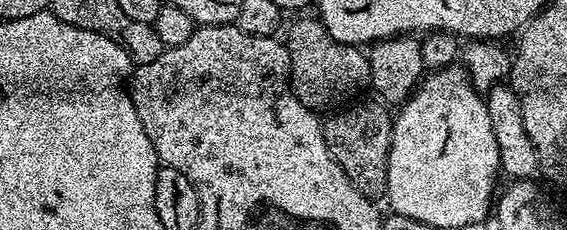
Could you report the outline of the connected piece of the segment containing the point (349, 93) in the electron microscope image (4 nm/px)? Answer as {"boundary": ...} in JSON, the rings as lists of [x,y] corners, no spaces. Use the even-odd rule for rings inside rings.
{"boundary":[[[315,17],[299,19],[291,28],[289,27],[286,28],[288,31],[285,42],[291,58],[291,78],[294,86],[301,92],[306,107],[316,113],[338,108],[354,100],[356,98],[354,95],[362,87],[366,88],[370,84],[369,61],[358,46],[339,43],[333,37],[329,37],[323,24]],[[326,107],[331,108],[326,109]]]}

